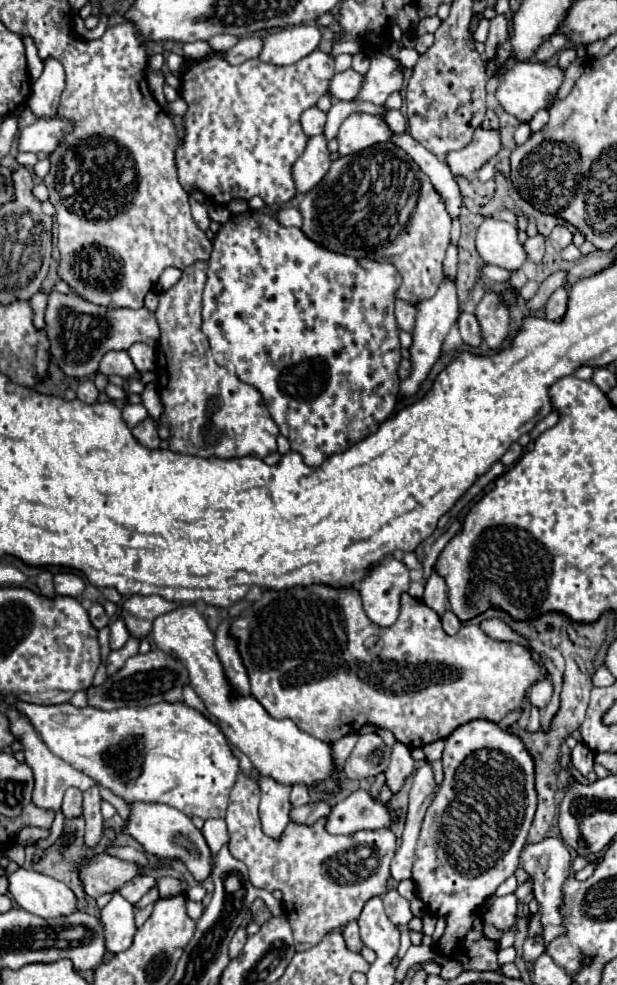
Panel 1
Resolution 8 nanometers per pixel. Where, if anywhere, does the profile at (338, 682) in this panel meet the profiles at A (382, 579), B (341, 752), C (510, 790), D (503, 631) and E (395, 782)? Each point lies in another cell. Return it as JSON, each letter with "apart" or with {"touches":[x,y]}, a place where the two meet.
{"A":{"touches":[372,620]},"B":{"touches":[344,736]},"C":{"touches":[469,721]},"D":{"touches":[502,640]},"E":{"touches":[403,744]}}

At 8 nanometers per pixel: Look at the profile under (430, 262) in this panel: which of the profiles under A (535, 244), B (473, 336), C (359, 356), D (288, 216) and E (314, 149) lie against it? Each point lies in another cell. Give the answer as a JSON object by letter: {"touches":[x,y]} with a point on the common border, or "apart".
{"A":"apart","B":"apart","C":{"touches":[326,246]},"D":{"touches":[301,215]},"E":{"touches":[318,182]}}

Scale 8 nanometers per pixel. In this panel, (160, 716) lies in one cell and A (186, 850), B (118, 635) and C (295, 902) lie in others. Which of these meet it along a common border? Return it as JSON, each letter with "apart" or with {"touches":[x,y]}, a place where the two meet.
{"A":{"touches":[162,803]},"B":"apart","C":{"touches":[229,793]}}

